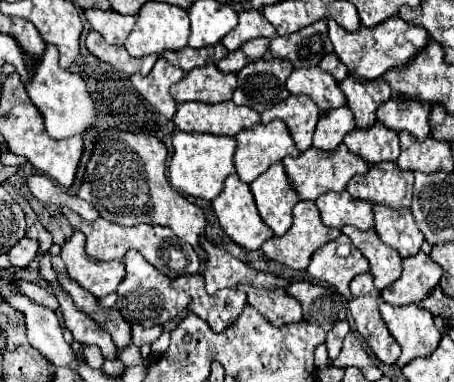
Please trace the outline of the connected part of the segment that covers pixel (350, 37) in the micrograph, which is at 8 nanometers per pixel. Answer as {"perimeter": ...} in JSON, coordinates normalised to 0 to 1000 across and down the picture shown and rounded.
{"perimeter":[[[863,42],[846,52],[846,63],[828,63],[824,73],[793,68],[784,84],[758,79],[731,47],[722,47],[718,63],[722,63],[722,94],[736,115],[740,147],[762,168],[771,194],[806,204],[806,209],[828,209],[850,183],[868,173],[890,173],[943,110],[943,84],[930,68],[899,63],[881,42]]]}

